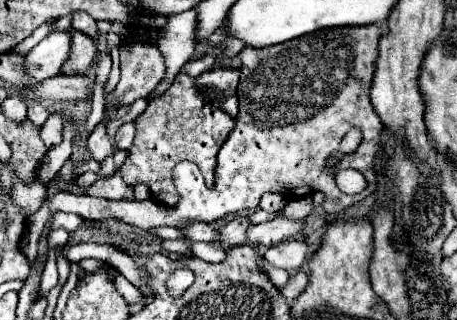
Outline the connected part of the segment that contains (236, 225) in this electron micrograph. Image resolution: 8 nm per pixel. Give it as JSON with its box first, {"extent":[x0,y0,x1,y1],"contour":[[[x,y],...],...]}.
{"extent":[218,217,250,247],"contour":[[[246,217],[228,221],[226,225],[222,225],[218,229],[218,243],[224,243],[224,245],[230,245],[230,247],[246,243],[246,229],[248,227],[250,227],[250,223],[248,223]]]}

